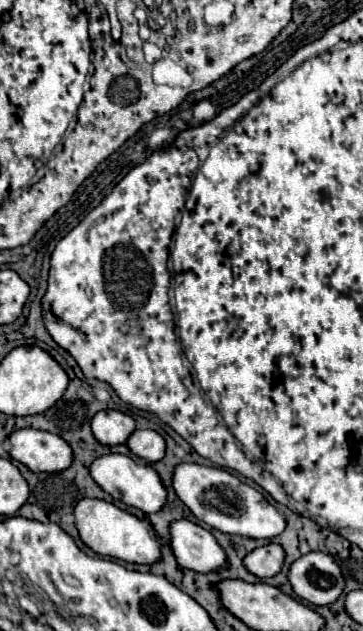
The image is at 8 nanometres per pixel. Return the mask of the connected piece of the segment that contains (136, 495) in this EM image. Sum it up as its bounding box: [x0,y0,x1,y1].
[89,453,167,513]

